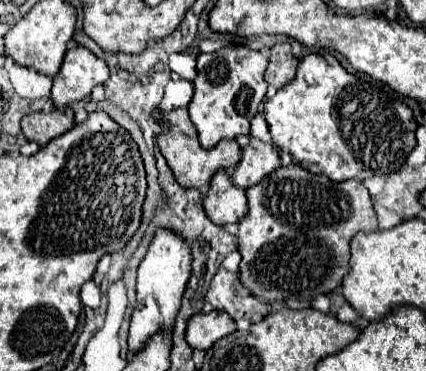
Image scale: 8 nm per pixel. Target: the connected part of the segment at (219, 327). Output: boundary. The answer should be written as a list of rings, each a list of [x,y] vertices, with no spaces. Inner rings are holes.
[[[208,311],[196,313],[188,321],[186,341],[192,349],[210,349],[218,339],[236,331],[234,319],[226,315],[226,311]]]

